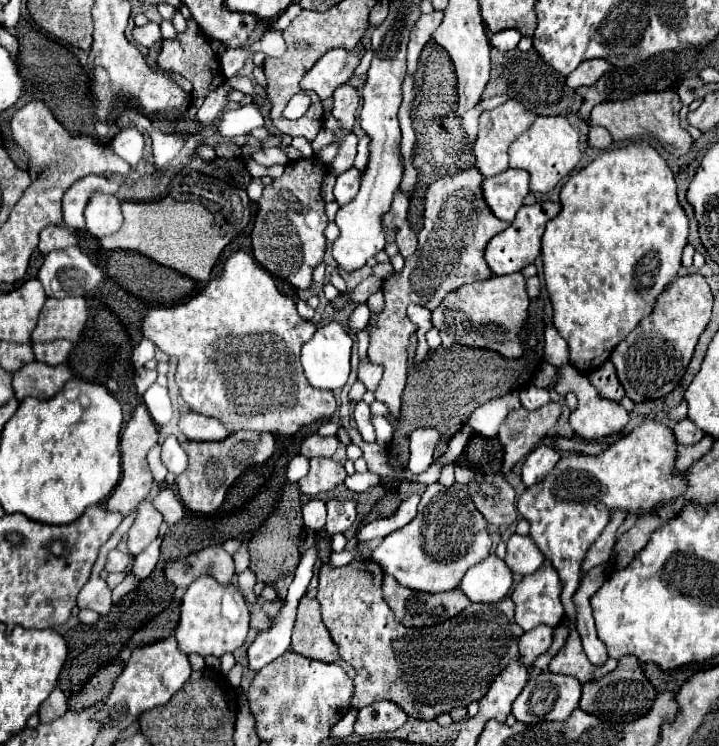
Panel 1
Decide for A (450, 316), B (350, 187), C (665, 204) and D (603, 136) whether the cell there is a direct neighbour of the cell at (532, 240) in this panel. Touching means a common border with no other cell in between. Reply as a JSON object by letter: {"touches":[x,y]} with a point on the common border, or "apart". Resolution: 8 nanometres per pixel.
{"A":{"touches":[506,275]},"B":"apart","C":{"touches":[545,226]},"D":"apart"}

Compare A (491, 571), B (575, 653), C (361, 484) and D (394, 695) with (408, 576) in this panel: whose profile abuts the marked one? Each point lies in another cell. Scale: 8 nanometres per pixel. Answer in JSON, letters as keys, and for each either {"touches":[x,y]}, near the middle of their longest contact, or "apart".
{"A":{"touches":[471,566]},"B":"apart","C":"apart","D":{"touches":[378,564]}}

